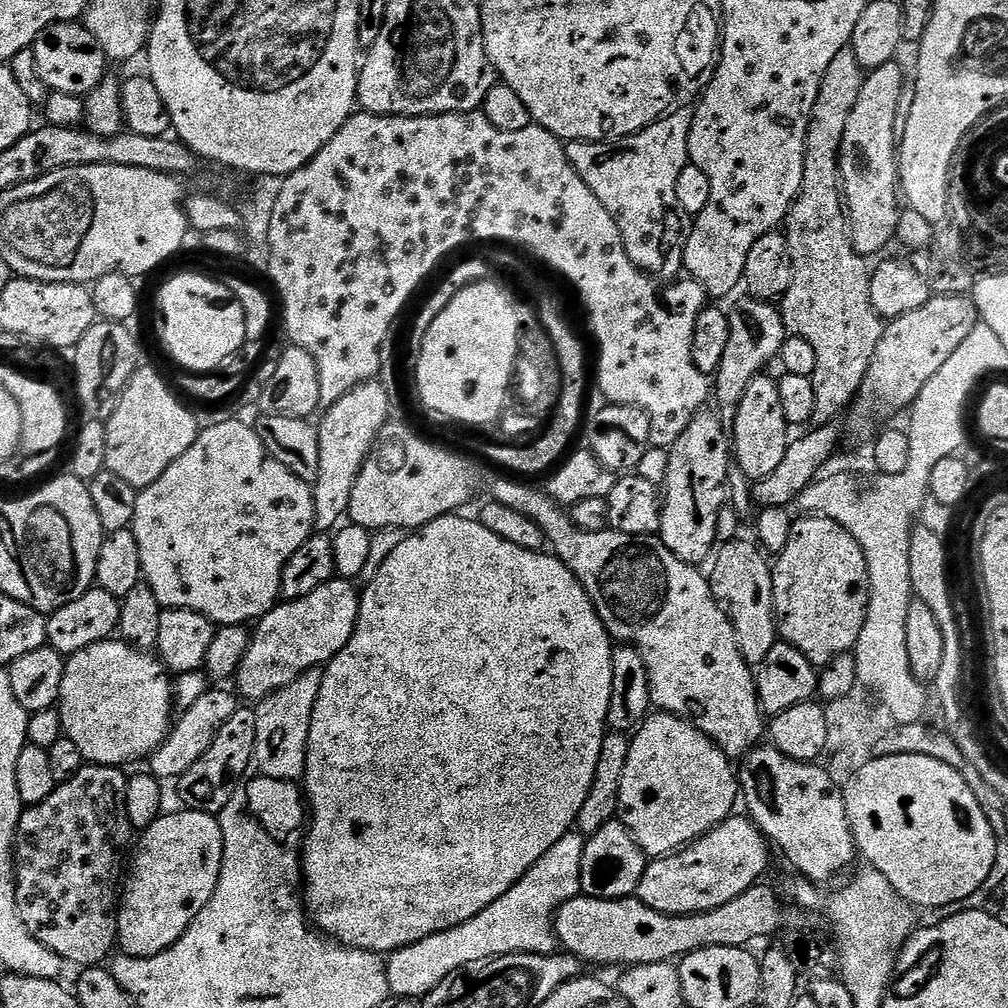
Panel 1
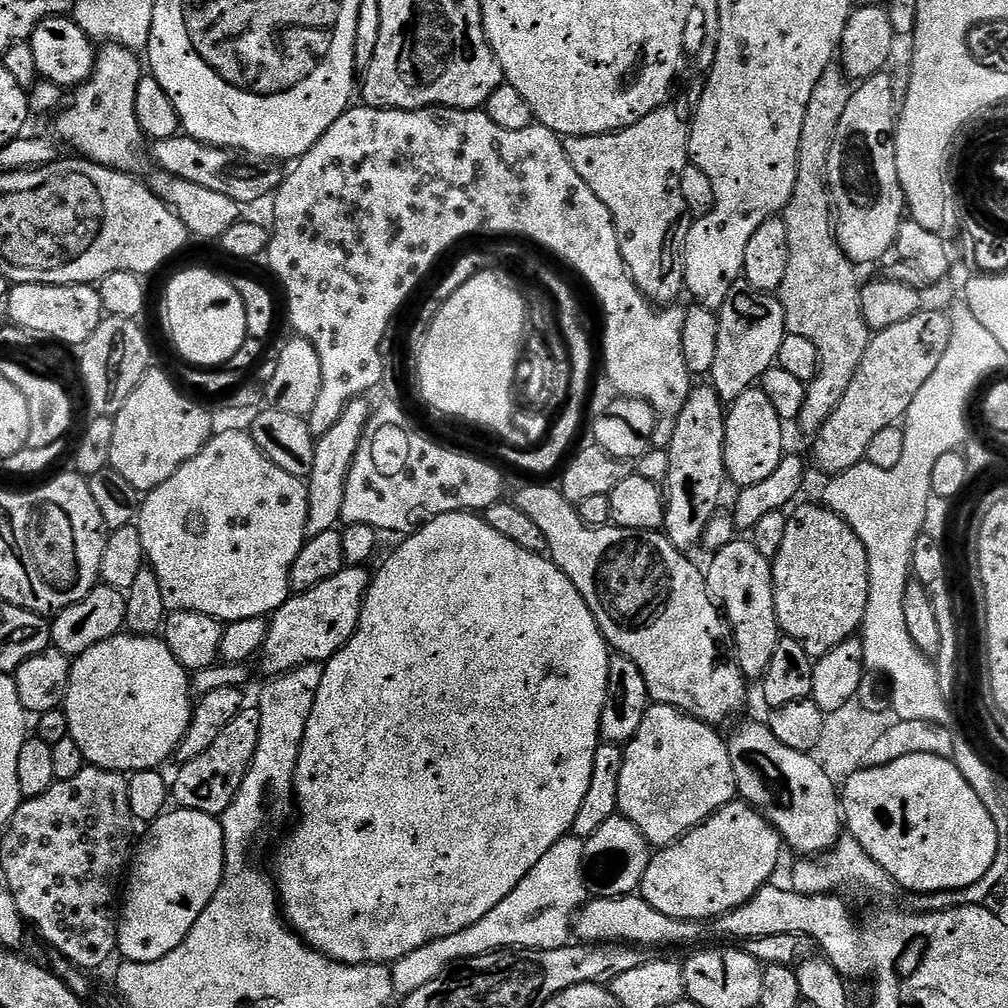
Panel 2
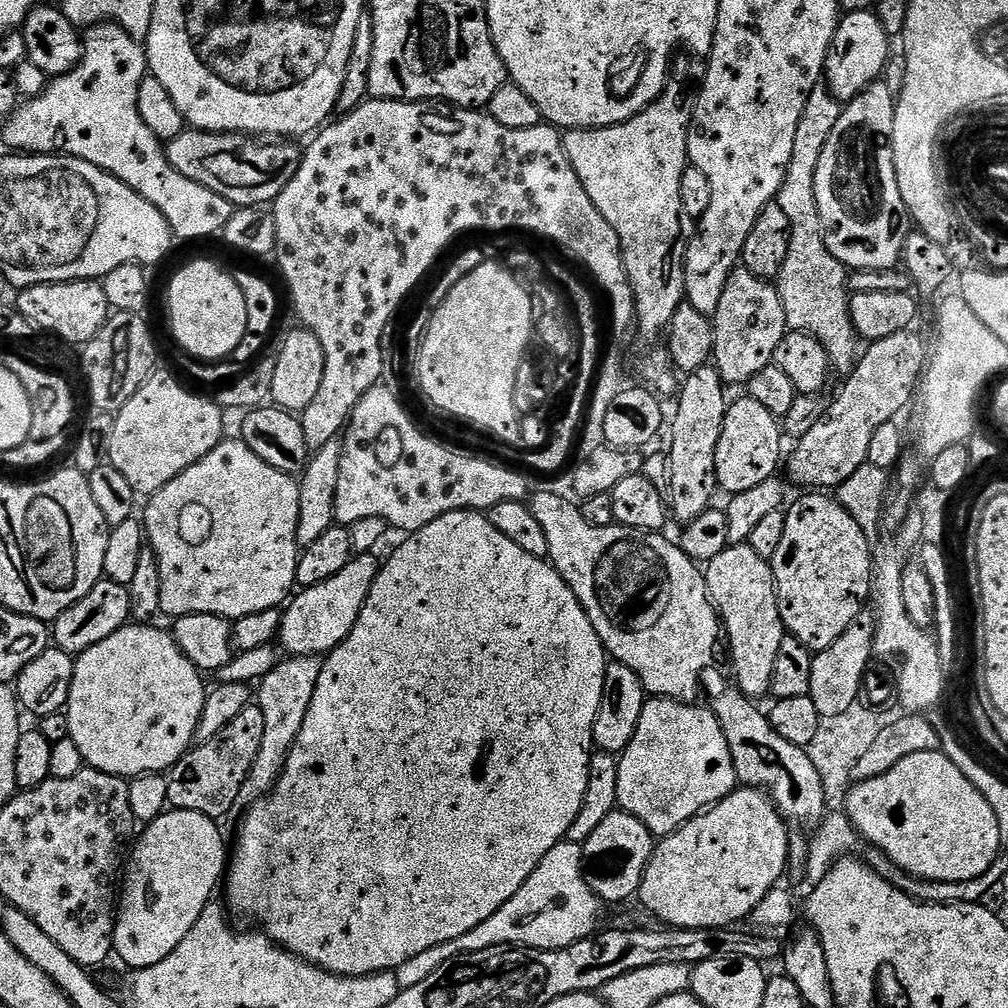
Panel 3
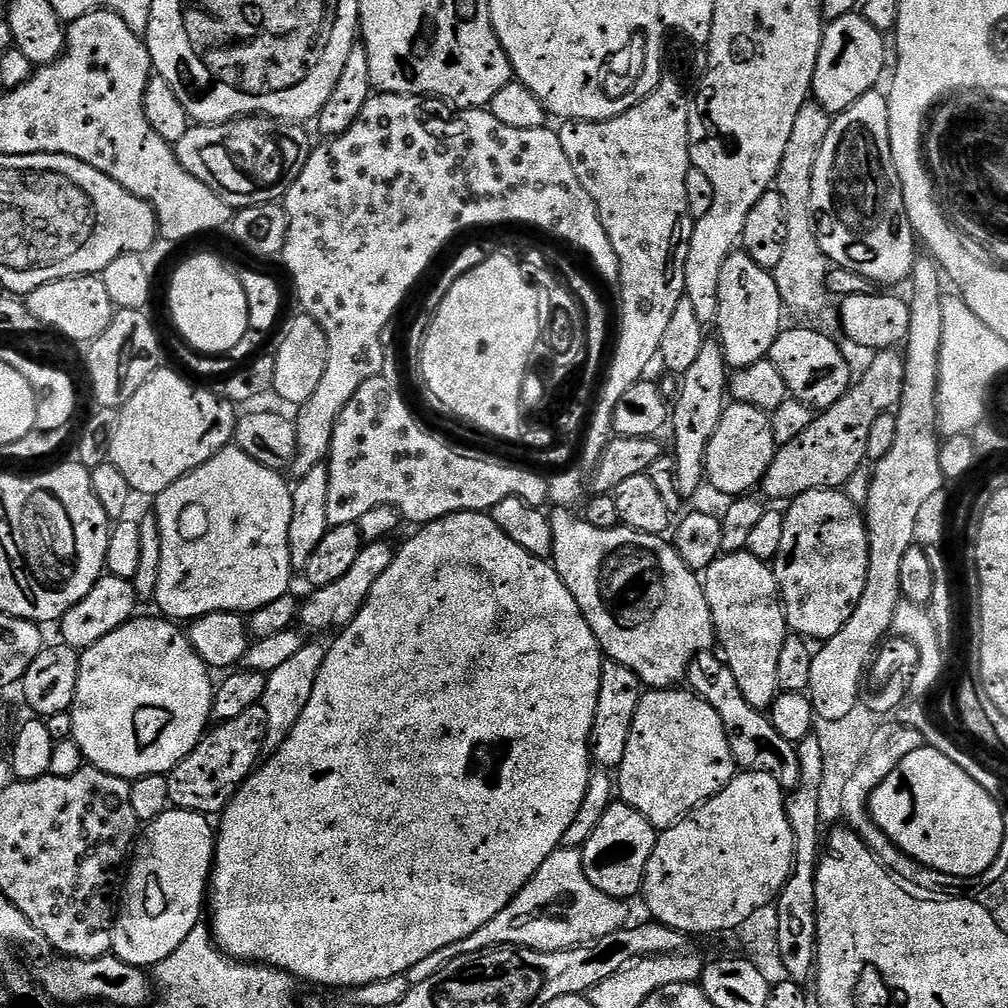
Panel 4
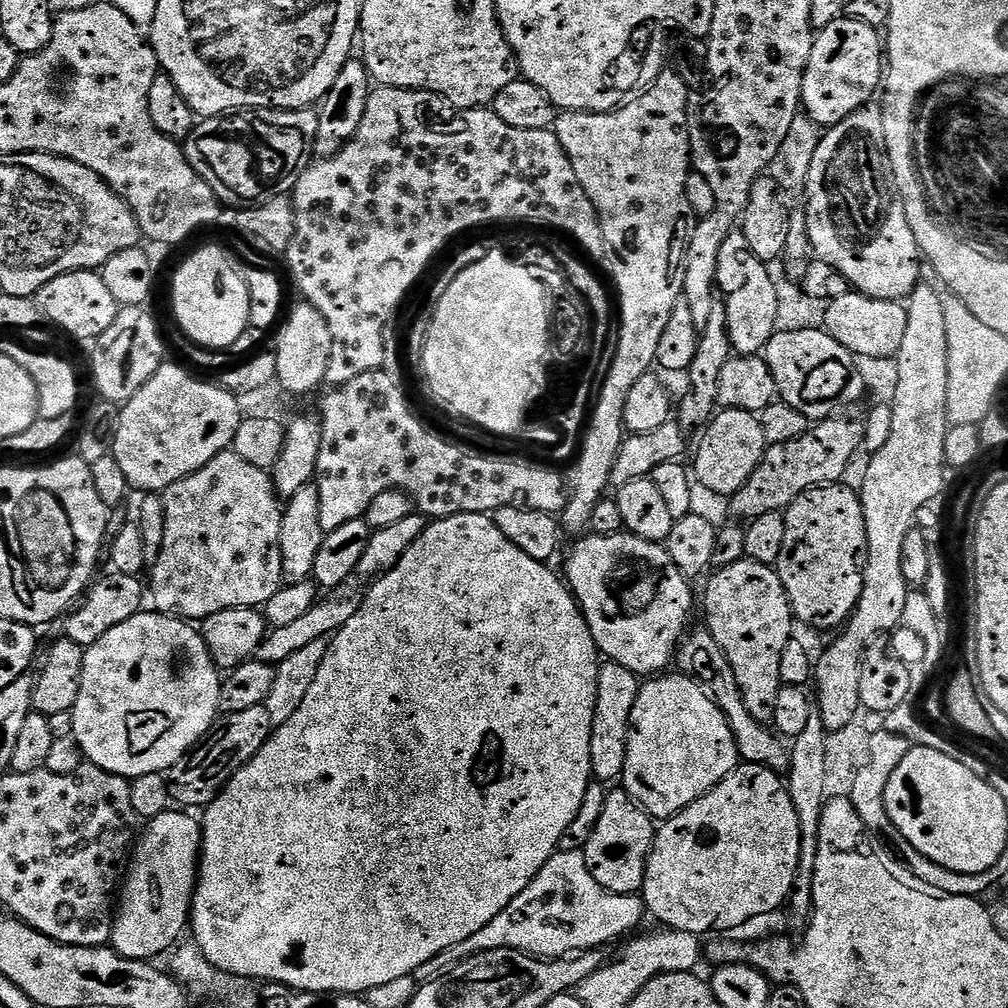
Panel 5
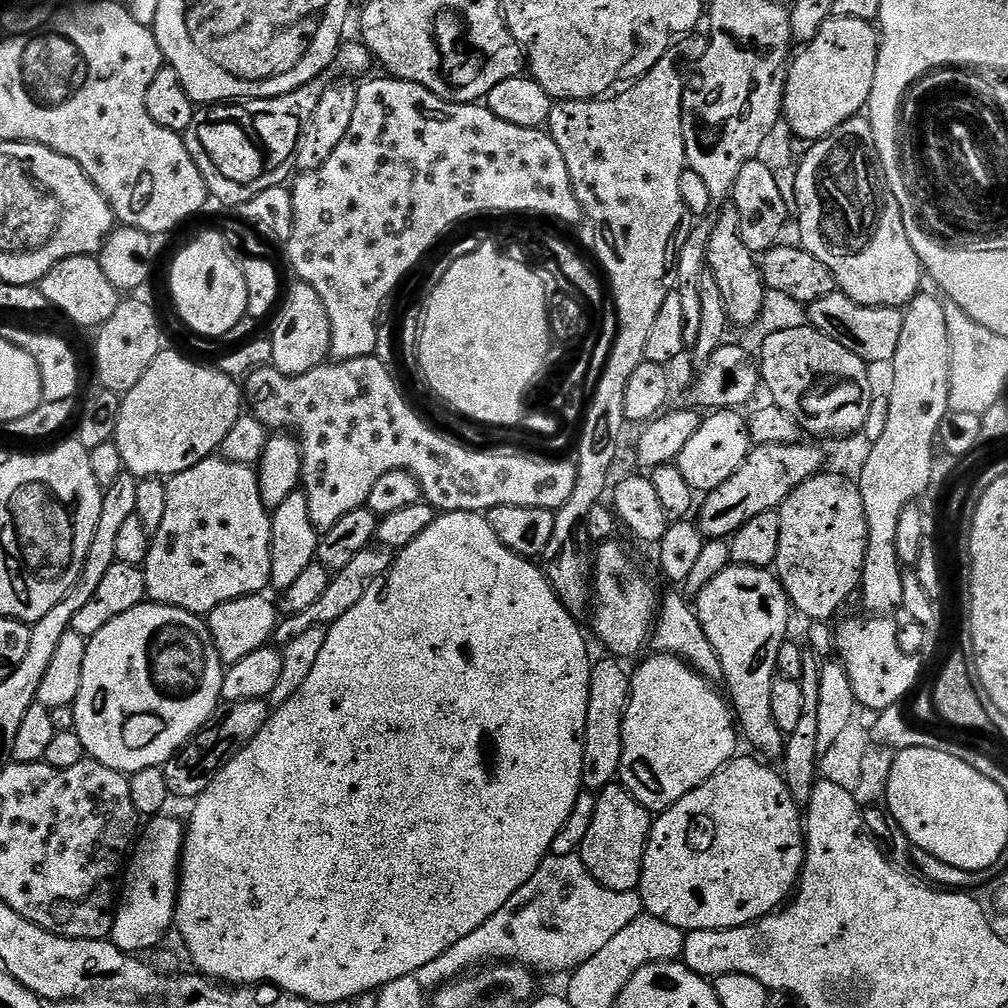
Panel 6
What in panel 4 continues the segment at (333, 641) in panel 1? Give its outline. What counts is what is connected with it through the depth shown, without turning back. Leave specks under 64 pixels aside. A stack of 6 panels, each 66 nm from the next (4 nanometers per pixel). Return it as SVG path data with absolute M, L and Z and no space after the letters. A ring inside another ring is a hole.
M388 542L365 543L354 566L350 566L350 570L346 570L346 574L342 574L342 578L338 578L338 582L330 582L330 586L315 589L311 593L313 596L305 604L303 601L299 605L299 623L301 625L304 623L303 627L309 633L311 633L310 631L316 632L312 634L324 634L320 632L328 632L331 628L344 629L362 610L374 582L378 582L378 578L382 578L382 574L386 574L386 566L390 566L393 555L394 548L391 548Z

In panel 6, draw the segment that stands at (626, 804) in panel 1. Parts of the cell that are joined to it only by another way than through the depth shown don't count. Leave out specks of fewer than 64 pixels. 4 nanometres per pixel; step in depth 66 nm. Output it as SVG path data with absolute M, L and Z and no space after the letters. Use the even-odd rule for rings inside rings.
M652 654L649 660L643 660L639 661L640 669L631 673L632 701L628 704L622 726L622 762L618 780L643 808L659 814L690 794L690 790L702 786L702 782L737 755L738 728L729 701L721 693L720 697L712 689L715 687L689 664L667 654Z

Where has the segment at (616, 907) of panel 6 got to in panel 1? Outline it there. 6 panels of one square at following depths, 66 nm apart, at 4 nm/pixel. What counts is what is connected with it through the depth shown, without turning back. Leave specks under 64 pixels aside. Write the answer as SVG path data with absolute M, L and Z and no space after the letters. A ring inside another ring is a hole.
M573 830L567 832L561 840L554 842L530 870L498 902L490 902L482 914L474 914L470 922L462 922L462 926L454 926L454 930L446 930L442 934L434 934L430 938L422 938L422 942L414 942L410 946L400 948L397 952L387 957L388 981L390 982L390 993L396 998L423 998L427 992L434 990L446 974L454 974L467 964L491 960L493 956L509 956L515 952L526 954L538 954L539 956L550 956L557 951L558 941L554 921L556 909L561 908L566 902L581 895L580 871L582 870L582 854L584 853L585 837Z

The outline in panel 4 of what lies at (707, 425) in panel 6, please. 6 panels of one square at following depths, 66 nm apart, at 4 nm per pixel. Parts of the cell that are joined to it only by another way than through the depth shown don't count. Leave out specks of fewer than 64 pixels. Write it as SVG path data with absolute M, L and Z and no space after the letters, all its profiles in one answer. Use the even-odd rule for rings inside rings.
M729 403L718 422L718 430L714 430L714 438L706 446L704 455L704 475L707 483L712 483L716 492L721 492L727 498L739 498L761 487L766 470L770 470L770 462L774 462L778 445L774 438L774 430L769 413L758 410L749 404Z

